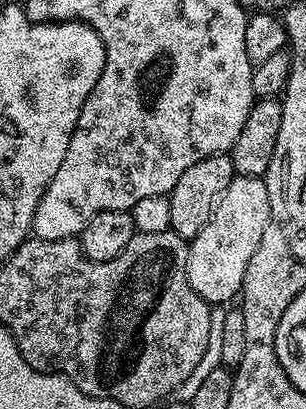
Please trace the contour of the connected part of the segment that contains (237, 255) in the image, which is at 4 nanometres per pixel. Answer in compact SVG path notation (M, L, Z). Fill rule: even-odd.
M235 175L228 190L218 199L213 220L209 220L204 230L200 230L200 234L189 241L190 285L207 304L226 306L231 303L229 300L233 296L235 299L241 293L248 262L252 262L252 254L256 254L256 246L260 246L260 238L264 238L264 226L268 226L269 221L270 199L265 179Z

